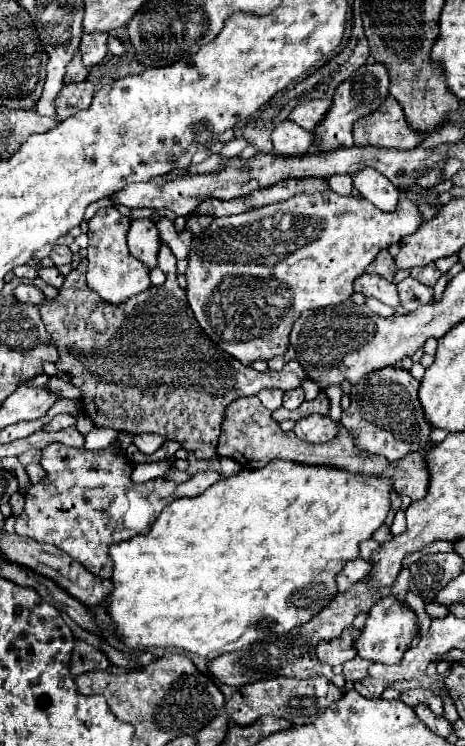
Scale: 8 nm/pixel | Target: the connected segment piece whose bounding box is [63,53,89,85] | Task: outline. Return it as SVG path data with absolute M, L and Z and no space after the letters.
M77 53L77 55L73 57L73 61L67 65L67 71L65 71L65 79L63 79L63 83L65 83L65 85L81 83L81 81L87 79L87 75L89 75L89 71L87 71L85 65L81 63L81 55Z

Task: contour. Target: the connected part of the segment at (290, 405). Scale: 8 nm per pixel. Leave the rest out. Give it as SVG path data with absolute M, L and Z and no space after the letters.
M297 387L297 389L285 393L285 397L283 397L283 407L285 407L285 409L297 409L303 401L305 401L305 397L303 397L303 389Z

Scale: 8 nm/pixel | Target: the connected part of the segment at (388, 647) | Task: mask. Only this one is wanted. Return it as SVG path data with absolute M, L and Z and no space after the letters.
M381 597L369 611L369 619L365 623L365 629L363 633L357 637L355 641L355 647L357 647L357 653L365 659L371 659L371 661L377 661L377 663L387 663L387 665L393 665L397 663L405 649L409 647L409 643L413 641L413 637L417 637L419 633L419 617L417 613L413 611L413 607L397 597Z

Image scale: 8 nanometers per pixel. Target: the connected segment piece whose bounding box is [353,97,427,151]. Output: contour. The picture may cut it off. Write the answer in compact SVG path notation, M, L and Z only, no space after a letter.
M385 97L379 111L363 117L353 127L353 139L357 145L375 145L399 151L417 147L425 137L427 133L409 127L401 105L393 97Z

